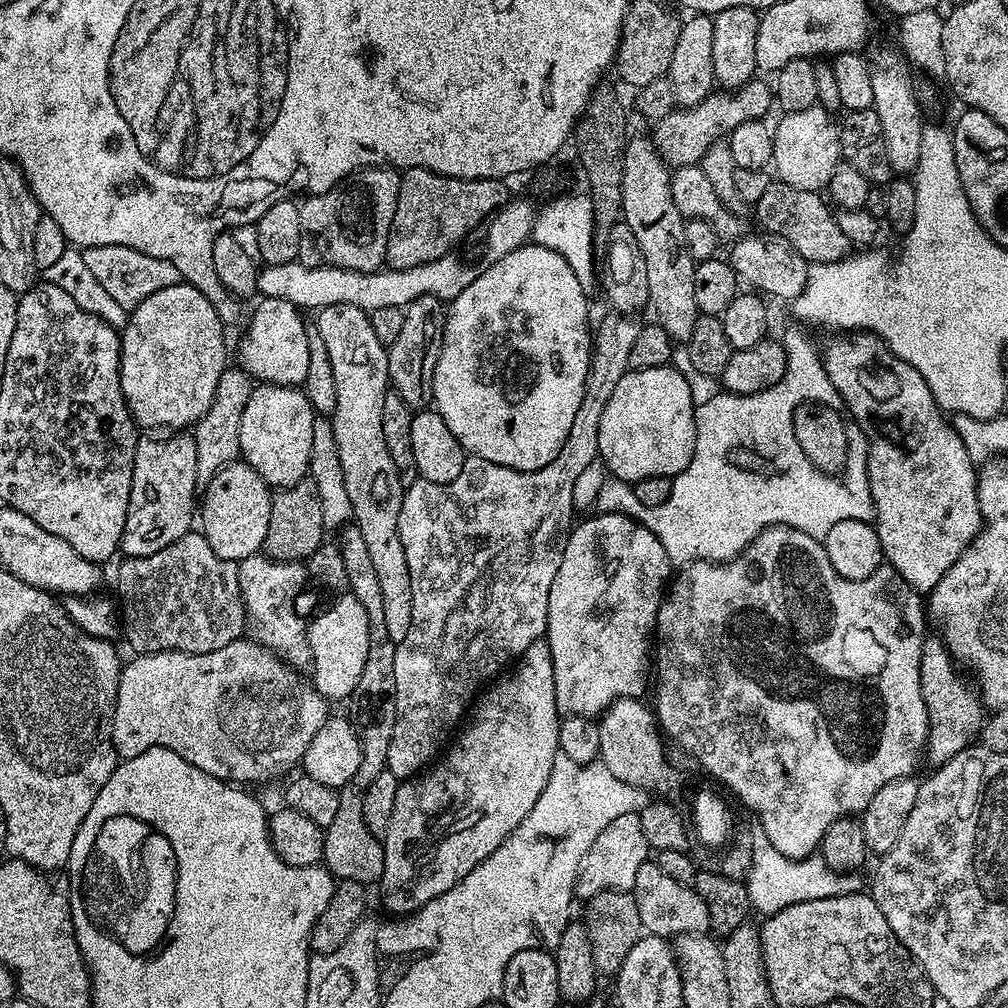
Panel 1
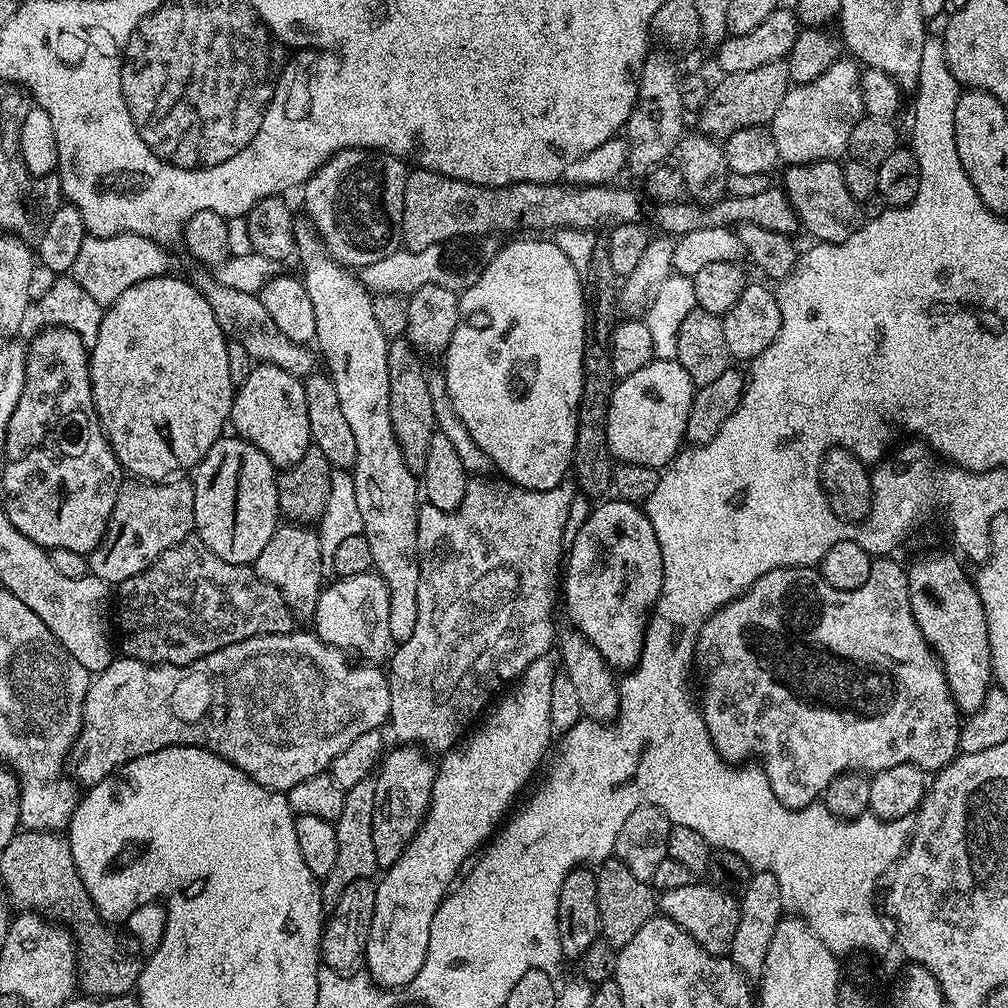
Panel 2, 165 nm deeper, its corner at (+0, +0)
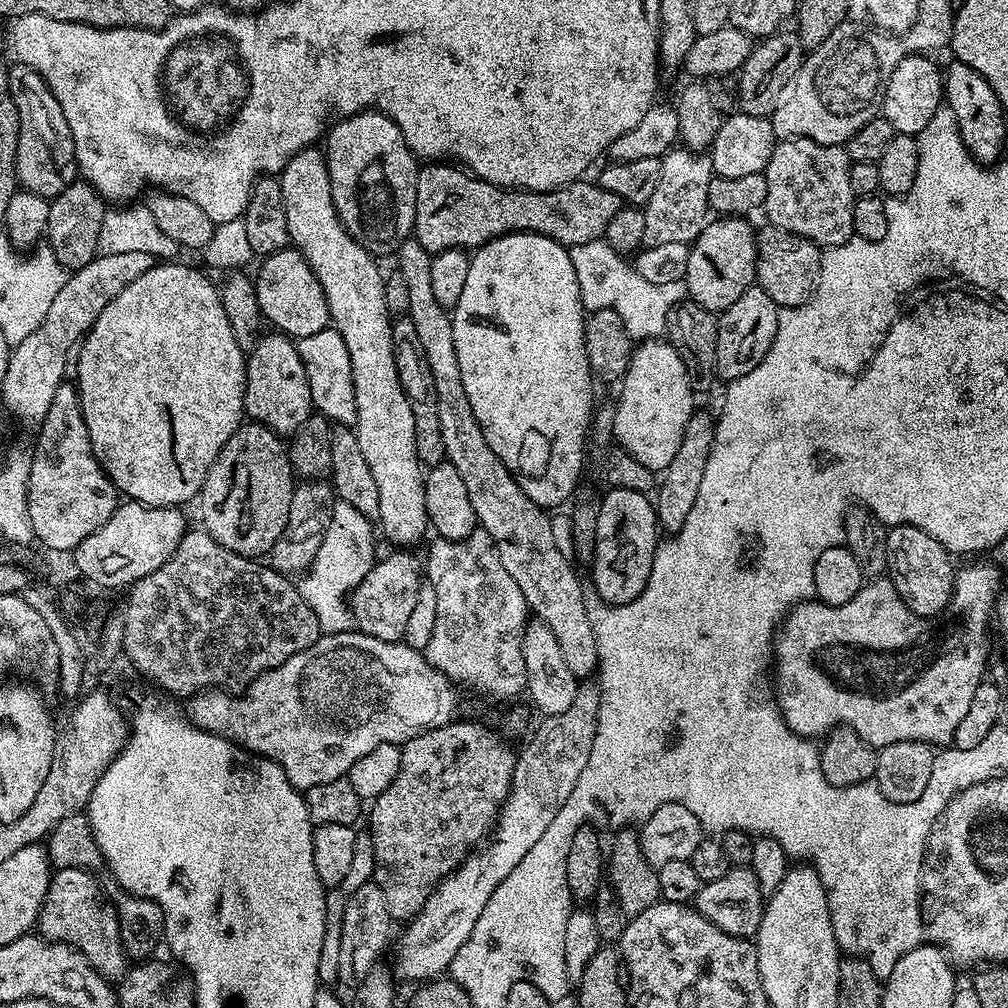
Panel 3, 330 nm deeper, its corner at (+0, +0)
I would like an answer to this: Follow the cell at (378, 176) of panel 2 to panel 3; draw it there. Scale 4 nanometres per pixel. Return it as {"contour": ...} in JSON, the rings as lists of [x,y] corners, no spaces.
{"contour":[[[365,110],[337,119],[326,133],[327,140],[330,194],[342,226],[352,235],[354,242],[358,242],[373,256],[383,258],[387,252],[395,253],[400,245],[413,235],[416,227],[418,160],[406,146],[402,130],[398,130],[398,126],[384,112]]]}

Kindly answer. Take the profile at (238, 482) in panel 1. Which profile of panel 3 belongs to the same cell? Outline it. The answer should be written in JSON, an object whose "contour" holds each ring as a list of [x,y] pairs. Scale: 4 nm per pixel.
{"contour":[[[255,422],[241,423],[240,429],[232,435],[230,442],[222,446],[214,466],[210,466],[206,474],[206,482],[198,497],[201,520],[199,523],[204,531],[210,534],[210,538],[226,546],[226,550],[239,556],[263,557],[263,552],[264,555],[271,553],[274,542],[278,542],[282,530],[286,530],[293,487],[294,473],[285,441],[266,426]]]}

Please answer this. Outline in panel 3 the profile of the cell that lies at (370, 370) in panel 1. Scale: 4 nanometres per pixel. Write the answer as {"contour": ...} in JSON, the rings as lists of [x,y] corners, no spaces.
{"contour":[[[313,146],[311,148],[304,148],[302,151],[300,151],[298,154],[294,154],[294,158],[290,158],[290,162],[288,165],[282,169],[282,171],[278,174],[278,179],[280,182],[280,185],[282,186],[282,202],[286,206],[286,230],[288,231],[288,238],[291,244],[291,247],[297,248],[302,255],[306,258],[306,262],[310,266],[310,270],[314,270],[314,274],[318,278],[318,282],[322,286],[322,290],[324,291],[324,294],[326,296],[326,306],[328,307],[328,318],[331,324],[331,327],[336,329],[336,332],[338,334],[342,334],[342,342],[346,342],[346,351],[350,354],[350,370],[354,374],[354,402],[356,403],[356,423],[354,425],[354,431],[356,434],[356,437],[358,438],[358,446],[362,446],[362,454],[364,457],[366,457],[366,466],[370,466],[370,474],[375,474],[376,472],[382,472],[384,468],[390,472],[390,474],[384,474],[384,476],[392,476],[392,480],[374,480],[374,483],[378,485],[378,514],[380,515],[380,519],[378,521],[378,528],[379,531],[382,533],[384,531],[384,536],[386,539],[389,540],[390,543],[396,544],[392,546],[412,546],[408,544],[416,544],[419,542],[420,539],[423,538],[424,536],[424,531],[427,533],[429,531],[430,525],[428,523],[428,515],[426,514],[426,506],[424,505],[424,478],[426,475],[425,469],[422,467],[420,463],[420,459],[418,458],[418,454],[416,453],[416,447],[414,446],[414,410],[410,410],[410,402],[406,398],[406,394],[402,390],[402,382],[398,382],[398,370],[396,369],[396,363],[394,362],[394,346],[392,345],[392,320],[390,319],[389,312],[387,310],[386,306],[386,298],[383,297],[383,290],[384,290],[384,279],[385,279],[385,273],[383,271],[380,272],[380,268],[378,265],[378,260],[377,257],[373,256],[371,252],[366,251],[365,248],[363,248],[362,245],[360,245],[358,242],[354,242],[354,238],[350,233],[348,233],[345,228],[342,226],[342,222],[338,218],[338,210],[334,206],[334,202],[332,201],[332,195],[330,194],[330,174],[328,173],[328,162],[325,156],[325,153],[323,151],[319,152],[319,147]]]}

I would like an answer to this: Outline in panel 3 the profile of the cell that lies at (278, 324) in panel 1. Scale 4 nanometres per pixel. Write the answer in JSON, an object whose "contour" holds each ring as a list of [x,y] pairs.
{"contour":[[[283,248],[263,257],[259,263],[260,269],[254,272],[254,279],[260,315],[276,327],[273,329],[277,333],[303,342],[318,334],[318,330],[329,327],[328,307],[322,286],[297,248]]]}

